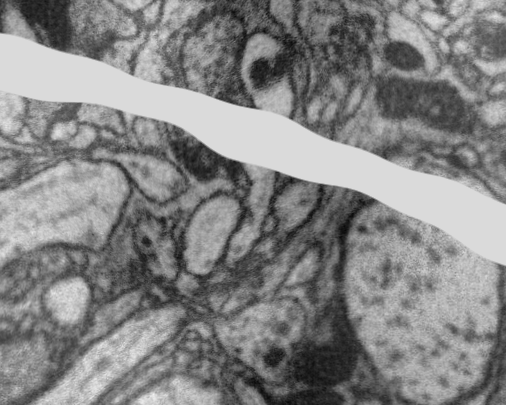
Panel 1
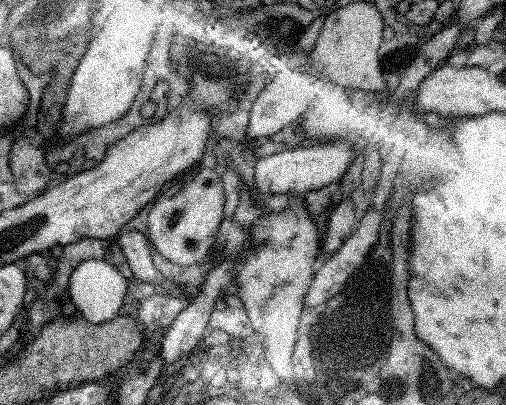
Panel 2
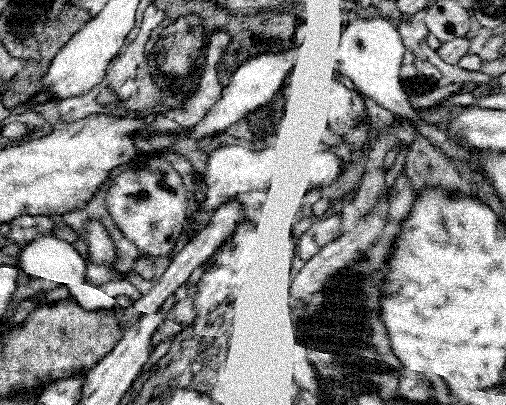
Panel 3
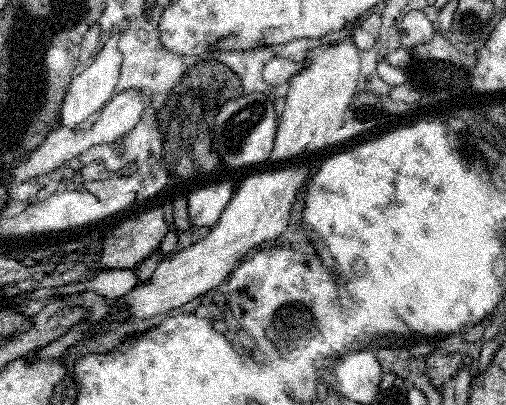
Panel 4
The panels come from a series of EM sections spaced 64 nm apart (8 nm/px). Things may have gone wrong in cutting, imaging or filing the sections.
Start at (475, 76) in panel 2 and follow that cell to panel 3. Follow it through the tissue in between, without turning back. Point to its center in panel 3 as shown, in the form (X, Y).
(500, 131)

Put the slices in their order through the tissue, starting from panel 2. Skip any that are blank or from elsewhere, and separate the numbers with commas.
2, 3, 1, 4

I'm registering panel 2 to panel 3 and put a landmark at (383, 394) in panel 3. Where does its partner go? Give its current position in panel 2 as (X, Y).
(377, 384)

